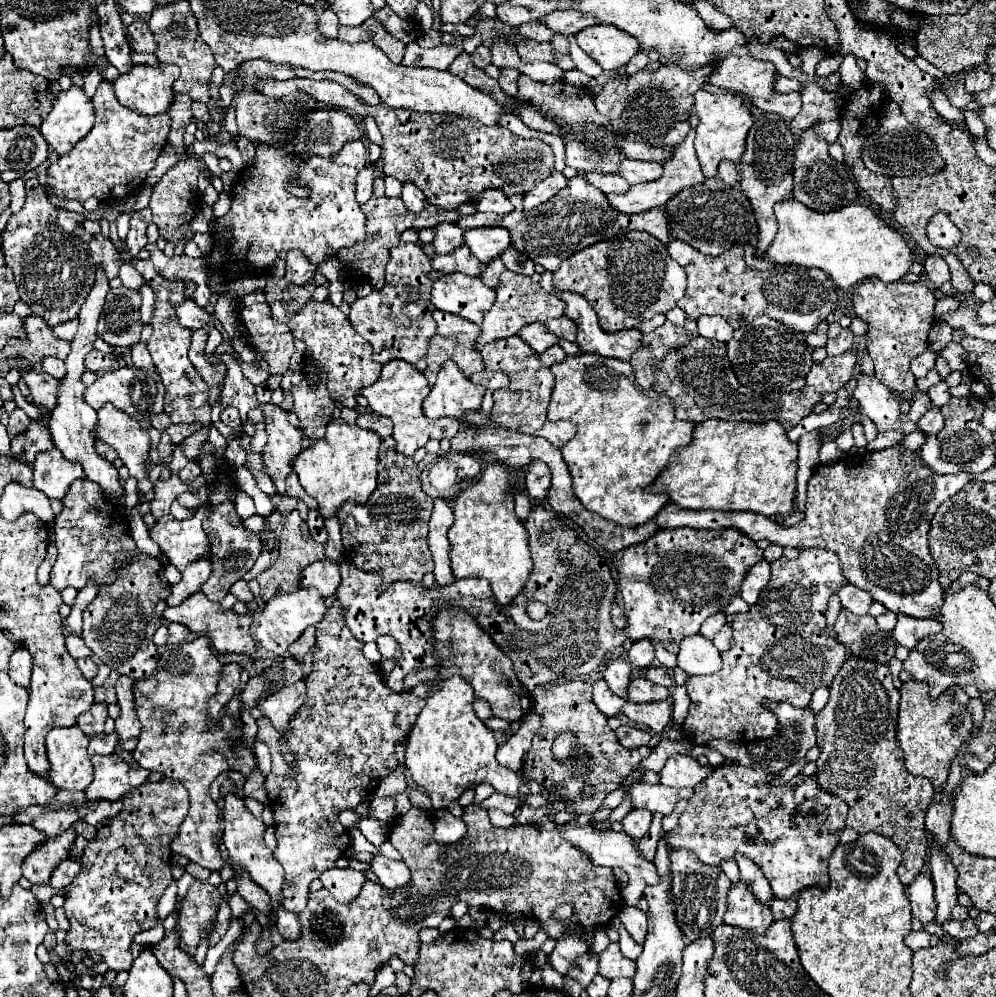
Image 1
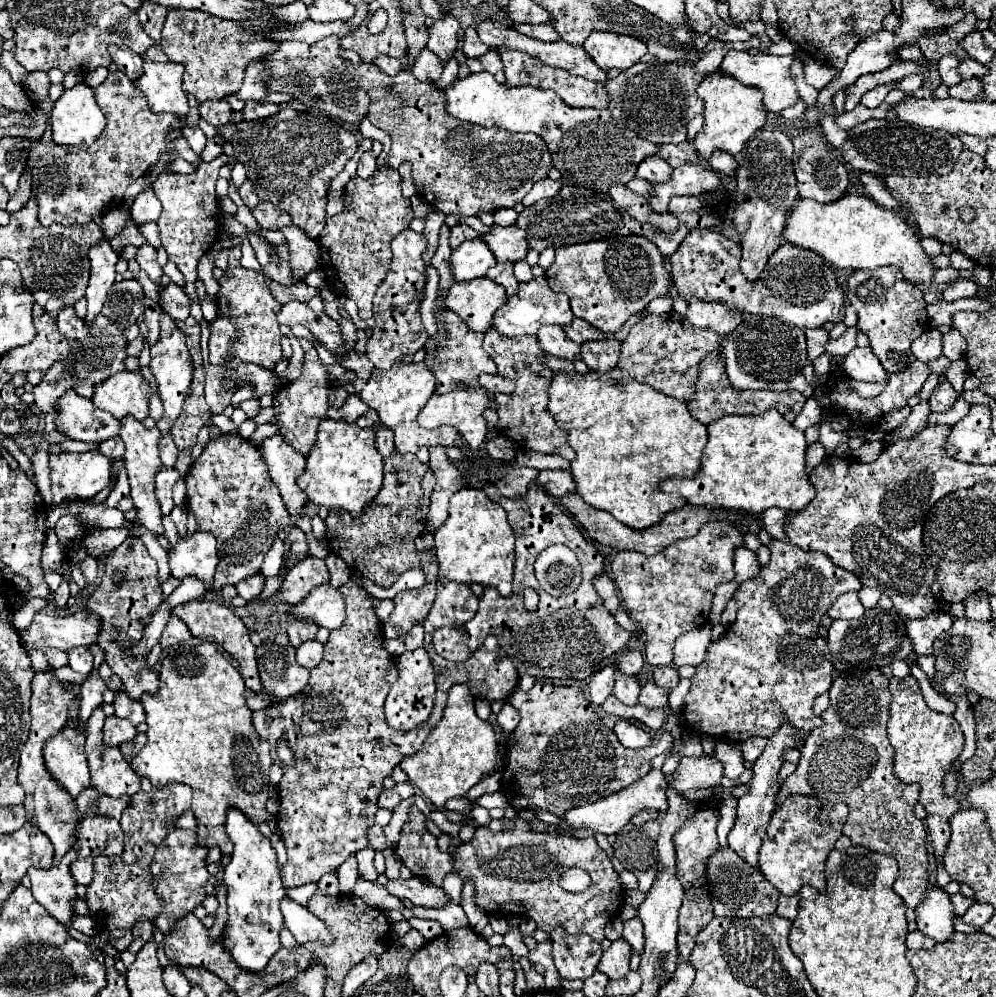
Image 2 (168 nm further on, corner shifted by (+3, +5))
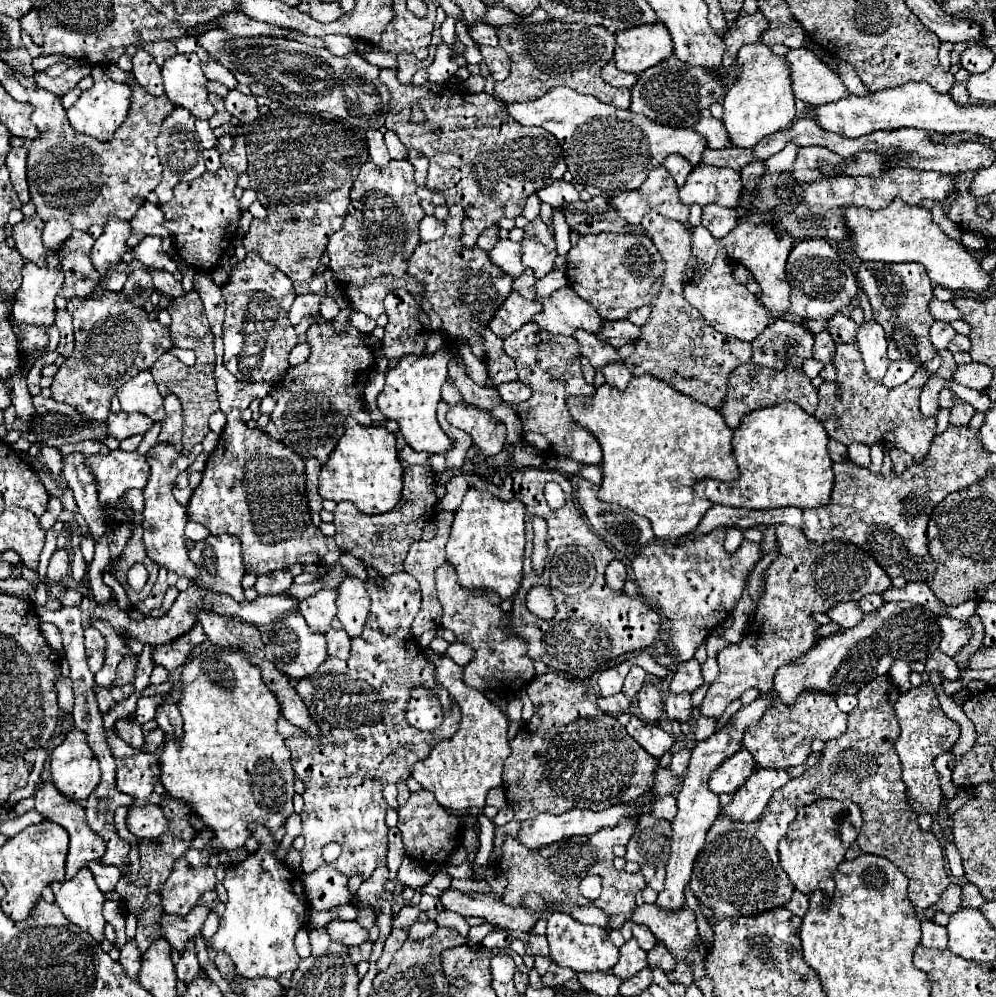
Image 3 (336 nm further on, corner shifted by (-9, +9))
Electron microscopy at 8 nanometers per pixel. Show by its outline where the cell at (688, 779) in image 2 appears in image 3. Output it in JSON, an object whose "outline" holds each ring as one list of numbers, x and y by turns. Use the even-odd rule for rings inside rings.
{"outline":[[742,748,732,758,728,758,722,766,718,766,718,770,708,780,708,786,716,794,722,792,734,794,734,790,738,790,738,786,742,786,742,782,746,782,746,778,750,778,754,770,756,770,754,756,746,748]]}

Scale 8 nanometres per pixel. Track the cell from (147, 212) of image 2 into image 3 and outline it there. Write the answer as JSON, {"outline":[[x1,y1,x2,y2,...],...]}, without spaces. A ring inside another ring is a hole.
{"outline":[[176,106,176,108,166,116,166,122,164,122,164,126,162,126,162,130,160,130,160,134,157,136,156,146,164,165,162,182,160,182,158,188,156,188,156,196,160,198,160,204,170,202,170,198,172,198,172,188,174,188,178,182,192,181,206,172,204,158,202,158,202,150,204,150,204,148,202,148,202,142,200,142,200,138,198,138,198,132,196,132,196,128,194,128,194,122,196,122,196,118,194,118,190,112,186,112,184,108]]}

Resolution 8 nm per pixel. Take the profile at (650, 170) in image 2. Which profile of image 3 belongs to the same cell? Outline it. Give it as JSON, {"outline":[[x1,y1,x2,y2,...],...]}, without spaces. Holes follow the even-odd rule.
{"outline":[[668,156,664,160,664,166,670,170,670,174,672,174,672,178,676,180,678,186,682,186,686,182,688,174,692,172,692,164,682,156]]}

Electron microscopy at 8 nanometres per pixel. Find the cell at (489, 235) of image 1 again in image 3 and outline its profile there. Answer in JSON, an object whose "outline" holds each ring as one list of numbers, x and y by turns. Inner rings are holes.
{"outline":[[542,220,526,226,526,238,522,240,522,248,522,262,534,270,534,276,538,280,554,270,554,260,558,256,556,240]]}

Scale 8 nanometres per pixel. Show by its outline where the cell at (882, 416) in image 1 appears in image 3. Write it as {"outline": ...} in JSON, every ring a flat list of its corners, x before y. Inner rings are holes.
{"outline":[[864,320,862,326,858,326,856,332,856,342,860,346,864,364,866,364,866,372,872,380,882,380,886,370,888,370,888,356,886,356,886,346,888,340,884,336,884,330,878,322,872,320]]}

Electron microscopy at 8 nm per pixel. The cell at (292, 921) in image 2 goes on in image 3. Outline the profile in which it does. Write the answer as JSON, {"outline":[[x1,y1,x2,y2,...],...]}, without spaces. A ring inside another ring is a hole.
{"outline":[[342,920,330,922,328,934,332,940,338,940,348,946,358,946,358,944,366,942,366,938,368,938,368,930,362,930,362,926,358,926,358,922,342,922]]}

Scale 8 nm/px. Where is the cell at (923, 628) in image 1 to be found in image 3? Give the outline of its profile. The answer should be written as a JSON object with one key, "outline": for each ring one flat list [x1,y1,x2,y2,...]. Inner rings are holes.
{"outline":[[940,616,940,630,942,630,940,650,950,658,954,658,960,652,960,648,964,648,972,638,972,628,956,618]]}

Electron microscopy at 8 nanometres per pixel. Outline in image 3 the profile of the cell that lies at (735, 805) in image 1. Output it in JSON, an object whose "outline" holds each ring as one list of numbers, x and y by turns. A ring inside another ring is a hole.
{"outline":[[818,800,798,810,792,822,792,838,784,836,778,844,780,864,796,890,802,894,812,894,816,890,822,890,826,896,834,894,834,872,860,832,860,814,860,808,852,800]]}

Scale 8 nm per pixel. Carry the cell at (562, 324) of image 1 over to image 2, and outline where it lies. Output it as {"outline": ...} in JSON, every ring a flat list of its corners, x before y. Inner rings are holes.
{"outline":[[574,318,570,326,564,326,564,332,578,344,582,344,584,340,596,340,596,338,604,338,606,334,594,326,590,326,586,320,582,318]]}

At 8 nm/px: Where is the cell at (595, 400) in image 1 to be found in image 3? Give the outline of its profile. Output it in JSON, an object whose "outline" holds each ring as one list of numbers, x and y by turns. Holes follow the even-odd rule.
{"outline":[[654,376,632,378,626,392,618,392,616,388,604,384,596,390,592,398,570,396,566,400,572,418,590,430,604,452,604,480,598,492,598,498,604,502,620,504,624,508,634,510,640,516,646,516,652,524,654,536,658,540,674,542,686,534,692,534,702,516,710,506,710,500,702,500,694,494,694,484,704,478,716,478,720,482,732,482,738,478,738,464,734,462,732,452,732,434,734,430,726,426,722,414,718,410,708,408,706,404,698,404,696,400,676,392,662,380]]}

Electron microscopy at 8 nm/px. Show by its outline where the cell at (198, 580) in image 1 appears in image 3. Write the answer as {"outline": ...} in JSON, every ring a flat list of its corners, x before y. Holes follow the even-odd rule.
{"outline":[[128,656,128,658,124,658,124,660,120,662,120,666,118,666,118,678,120,678,122,684,134,682,134,668,136,668,136,662,138,662,136,656]]}

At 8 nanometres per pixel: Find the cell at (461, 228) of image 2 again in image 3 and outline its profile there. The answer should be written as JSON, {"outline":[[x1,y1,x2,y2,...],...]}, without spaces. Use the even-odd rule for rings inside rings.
{"outline":[[492,226,492,228,488,228,484,234,480,234,480,238,478,238,478,244,476,246,480,246,482,250,492,250,494,246,496,246,496,242,500,240,500,236,498,236,498,226]]}

